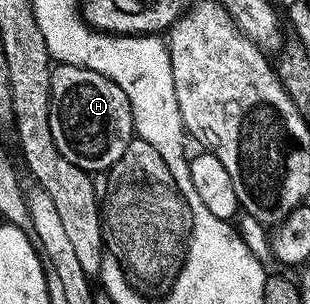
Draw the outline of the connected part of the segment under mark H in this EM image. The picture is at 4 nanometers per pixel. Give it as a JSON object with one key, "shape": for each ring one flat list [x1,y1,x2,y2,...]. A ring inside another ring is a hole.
{"shape":[[67,63,57,64,50,73,50,128,54,134,56,145,72,165,91,173,109,172,116,161,120,161,120,153,135,138,134,118,128,97,116,81,104,77,87,67,77,67]]}

